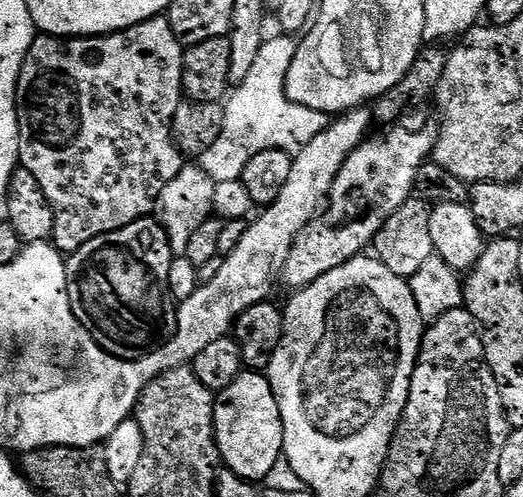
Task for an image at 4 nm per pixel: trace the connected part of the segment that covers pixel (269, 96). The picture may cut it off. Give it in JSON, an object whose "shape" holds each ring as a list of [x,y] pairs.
{"shape":[[[286,33],[267,38],[263,43],[256,62],[248,77],[237,84],[229,92],[224,106],[224,129],[220,129],[220,137],[216,137],[216,145],[208,149],[200,157],[200,166],[215,184],[241,180],[244,165],[256,153],[268,149],[280,149],[297,153],[316,133],[324,133],[324,129],[332,122],[331,116],[320,113],[316,109],[308,109],[304,105],[294,103],[286,92],[288,69],[296,57],[299,40]]]}

